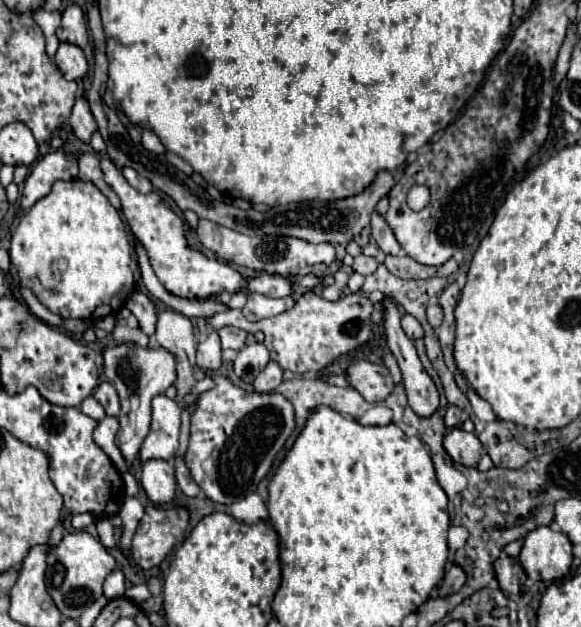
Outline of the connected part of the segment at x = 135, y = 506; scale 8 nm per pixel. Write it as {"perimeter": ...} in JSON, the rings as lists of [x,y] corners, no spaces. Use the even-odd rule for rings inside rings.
{"perimeter":[[[126,497],[124,505],[120,509],[120,519],[122,519],[122,527],[124,527],[122,541],[120,541],[122,553],[126,553],[130,549],[130,541],[136,533],[136,527],[138,527],[138,521],[142,519],[142,515],[144,515],[142,503],[136,497]]]}

